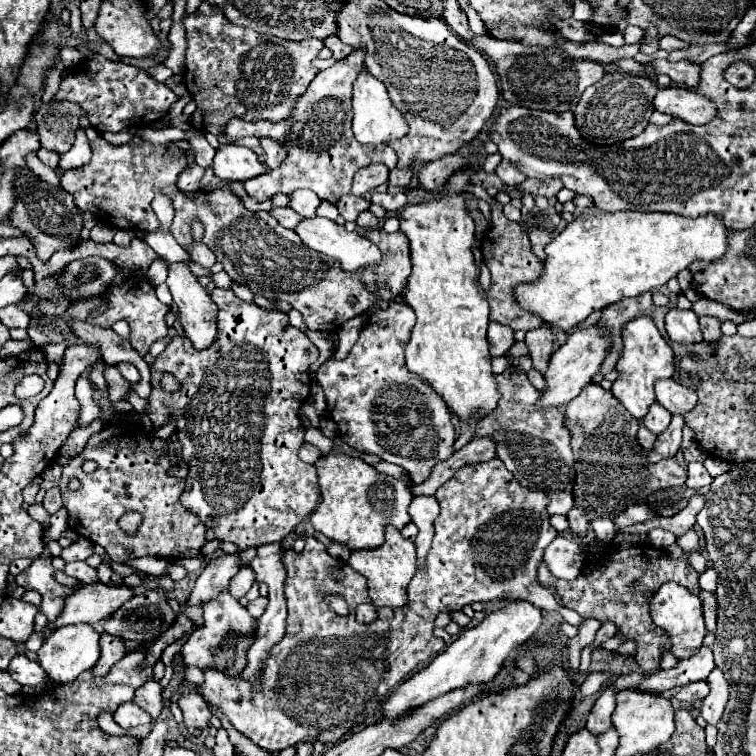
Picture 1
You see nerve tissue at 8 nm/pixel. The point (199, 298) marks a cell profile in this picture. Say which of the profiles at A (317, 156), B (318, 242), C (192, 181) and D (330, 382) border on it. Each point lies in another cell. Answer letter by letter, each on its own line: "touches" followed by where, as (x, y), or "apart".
A: apart
B: apart
C: apart
D: apart

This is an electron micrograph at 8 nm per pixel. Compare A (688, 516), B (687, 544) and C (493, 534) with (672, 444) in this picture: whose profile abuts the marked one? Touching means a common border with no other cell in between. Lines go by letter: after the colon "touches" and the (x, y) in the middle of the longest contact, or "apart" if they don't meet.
A: apart
B: apart
C: apart

